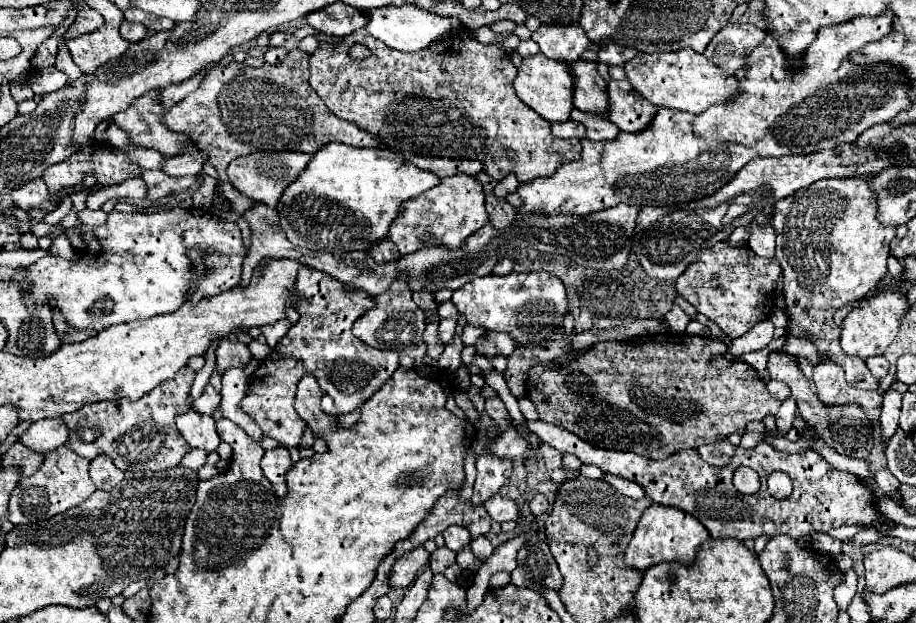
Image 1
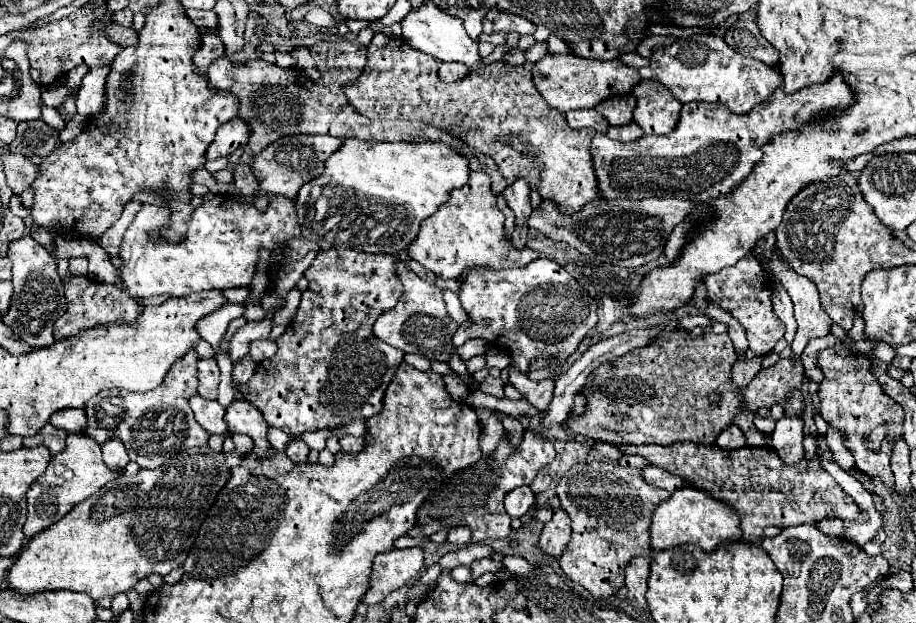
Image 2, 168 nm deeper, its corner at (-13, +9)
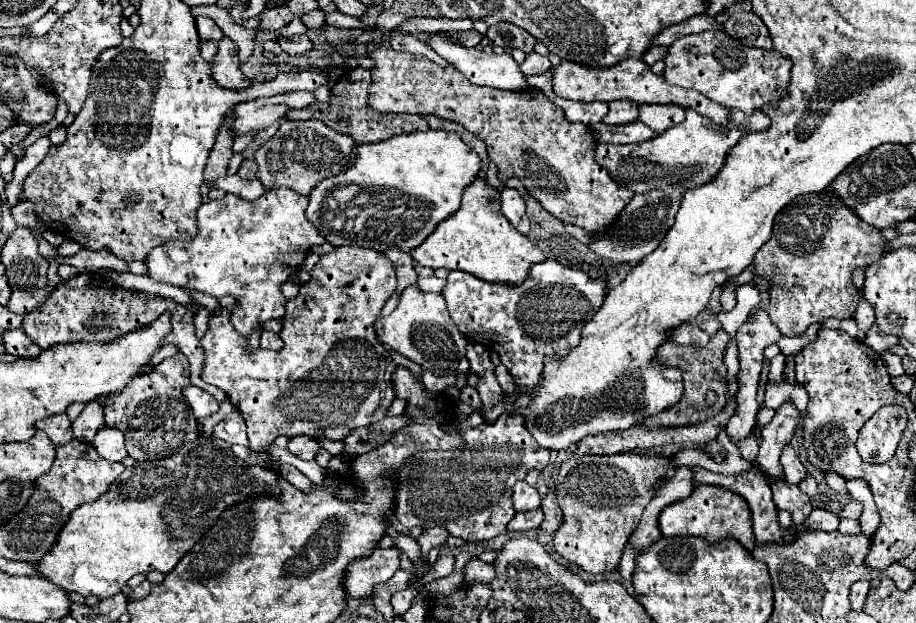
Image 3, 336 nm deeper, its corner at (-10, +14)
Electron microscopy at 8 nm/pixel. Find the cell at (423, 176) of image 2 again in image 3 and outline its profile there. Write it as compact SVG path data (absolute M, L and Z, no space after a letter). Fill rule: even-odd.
M428 130L392 136L382 142L358 144L348 168L320 180L308 194L308 220L332 246L356 244L386 252L398 248L410 252L434 232L440 220L460 208L462 190L478 176L480 158L456 132ZM358 186L360 198L338 200L338 190Z

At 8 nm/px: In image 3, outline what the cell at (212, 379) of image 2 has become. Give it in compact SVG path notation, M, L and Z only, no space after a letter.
M78 274L70 280L62 280L56 290L52 292L52 300L40 308L40 312L32 312L32 316L26 316L22 322L24 332L30 336L34 344L38 344L42 350L62 344L62 342L72 342L72 340L88 340L88 342L108 342L116 340L116 336L122 336L124 332L130 332L132 328L140 328L140 324L148 324L148 320L154 320L160 316L160 312L172 312L172 336L168 336L166 342L172 342L180 348L180 352L190 360L190 382L208 394L212 394L218 402L224 400L224 392L216 386L206 384L200 378L202 366L204 366L204 350L200 342L194 336L194 312L186 310L182 304L170 298L162 298L156 294L146 294L146 292L134 292L126 290L122 286L104 282L96 274Z

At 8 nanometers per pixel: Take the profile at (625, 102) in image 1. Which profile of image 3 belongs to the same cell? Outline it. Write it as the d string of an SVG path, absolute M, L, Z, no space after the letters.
M640 104L638 108L640 108L640 122L644 122L656 134L684 120L684 108L680 108L678 104Z

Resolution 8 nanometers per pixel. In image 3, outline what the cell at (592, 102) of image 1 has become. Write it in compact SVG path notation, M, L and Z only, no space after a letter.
M616 100L616 102L608 102L610 112L604 116L602 122L606 124L628 124L632 120L638 120L638 104L630 102L630 100Z

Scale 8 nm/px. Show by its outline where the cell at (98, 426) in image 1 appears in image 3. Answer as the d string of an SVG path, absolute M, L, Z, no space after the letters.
M176 354L162 360L148 374L128 382L128 388L114 394L98 396L104 406L104 426L118 428L126 438L128 456L134 460L160 460L176 454L186 442L200 438L198 420L184 400L182 388L190 384L188 358Z

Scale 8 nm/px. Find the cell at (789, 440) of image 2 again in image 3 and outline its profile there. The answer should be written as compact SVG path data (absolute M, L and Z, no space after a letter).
M786 444L784 450L782 450L782 456L780 456L780 464L784 468L784 478L790 482L790 484L798 484L804 476L806 476L806 468L804 464L800 462L796 450L792 448L792 444Z

